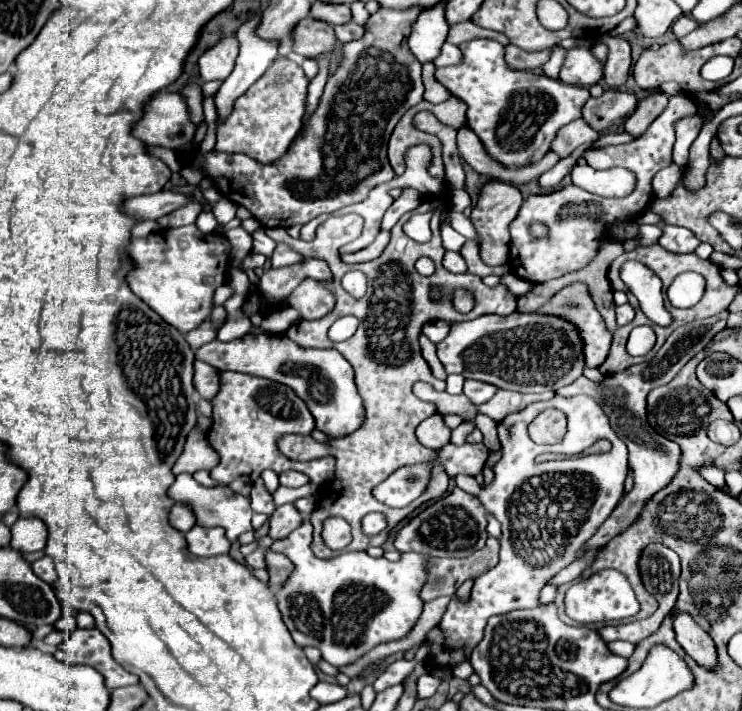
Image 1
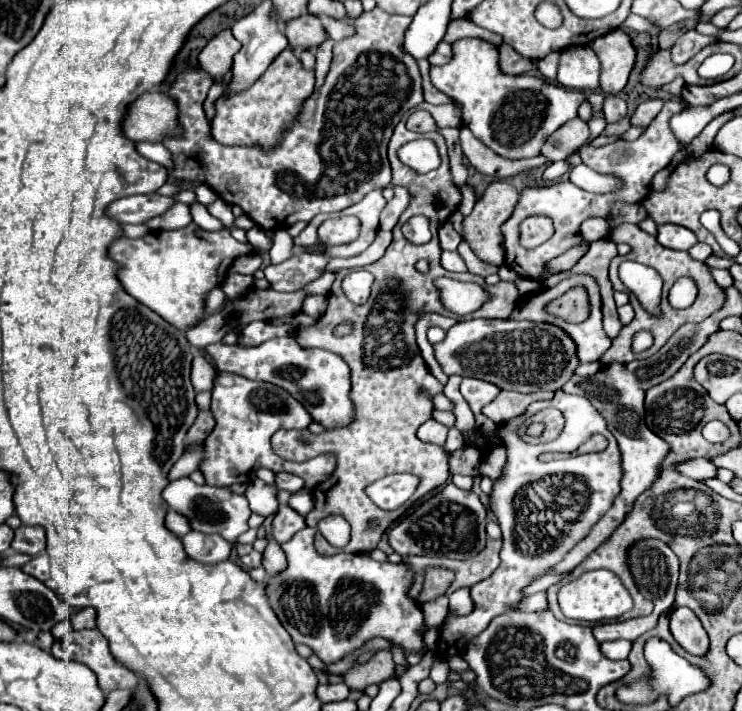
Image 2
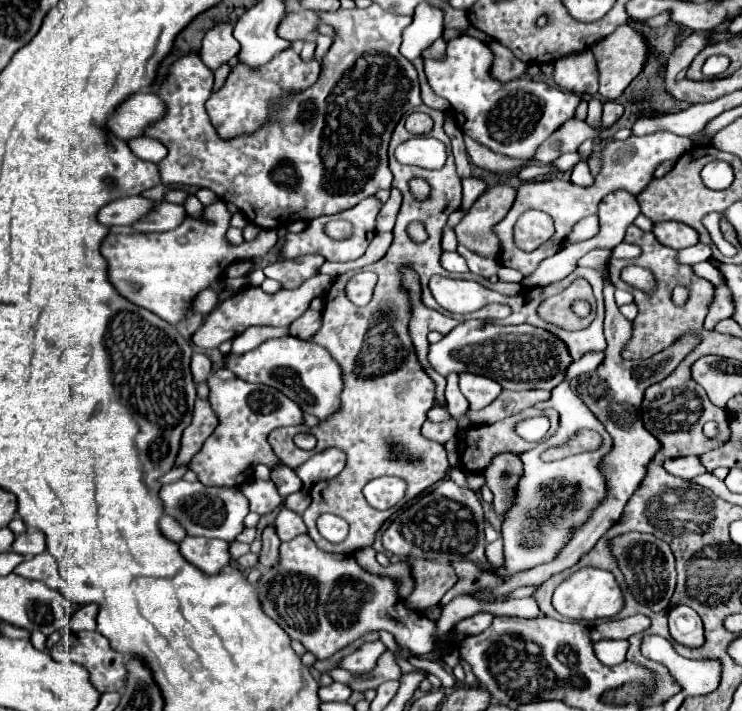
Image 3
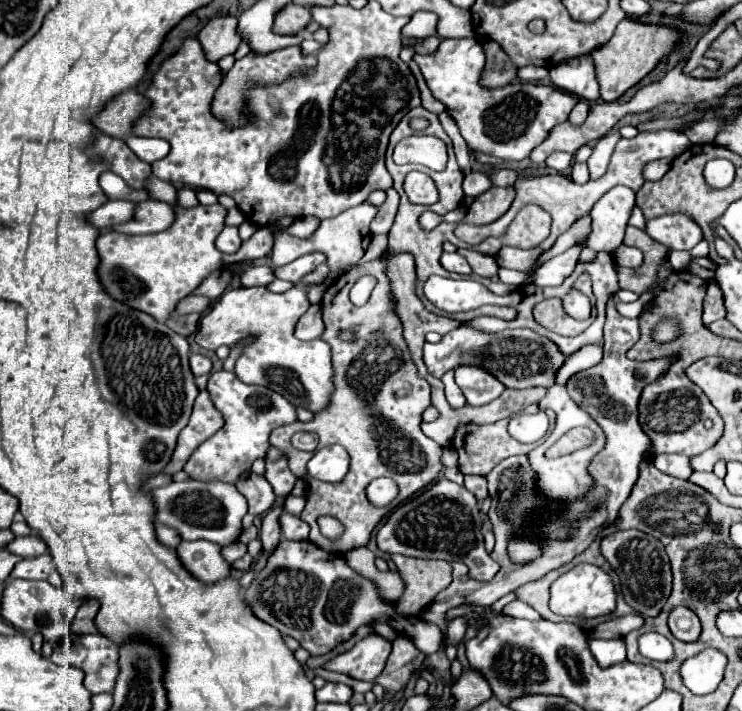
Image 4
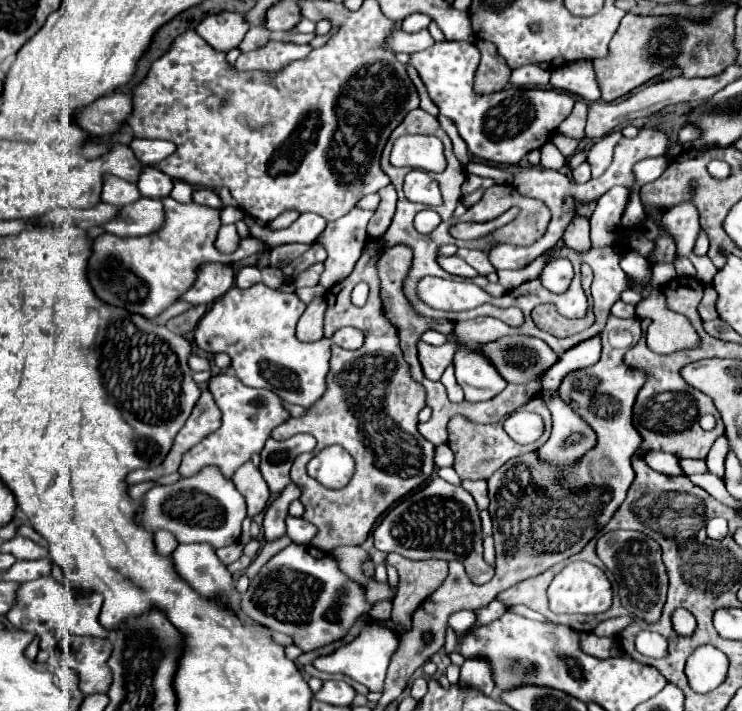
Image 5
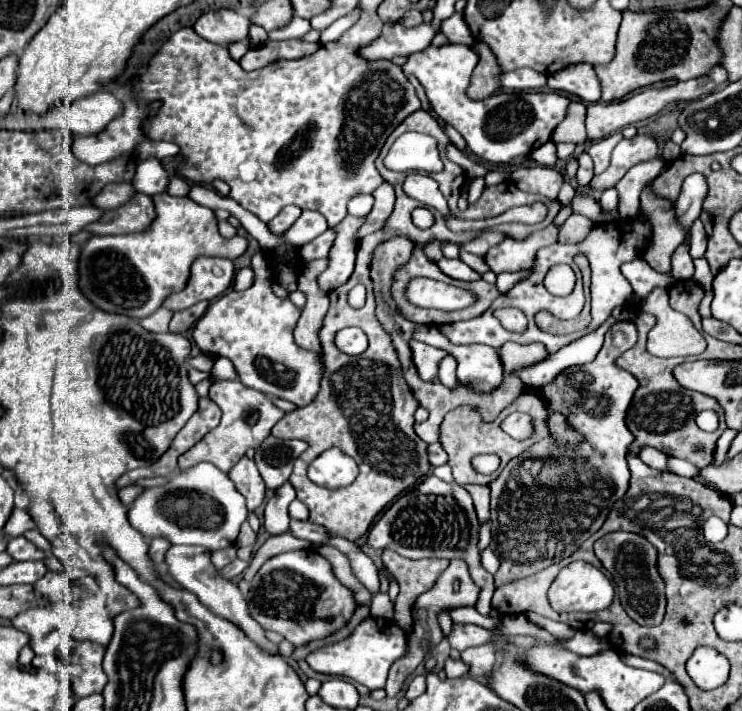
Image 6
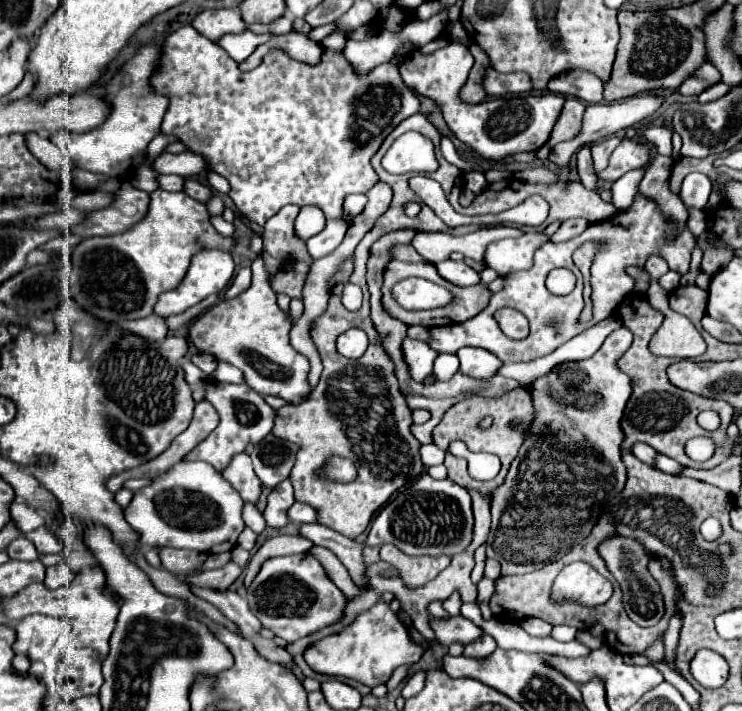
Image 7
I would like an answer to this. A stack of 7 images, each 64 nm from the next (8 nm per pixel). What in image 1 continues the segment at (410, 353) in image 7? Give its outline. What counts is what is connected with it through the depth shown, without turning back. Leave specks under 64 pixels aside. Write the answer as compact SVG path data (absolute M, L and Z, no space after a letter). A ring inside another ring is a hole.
M484 314L470 322L452 324L450 334L436 348L448 374L462 374L514 392L556 392L580 378L586 368L578 328L566 318L550 314Z

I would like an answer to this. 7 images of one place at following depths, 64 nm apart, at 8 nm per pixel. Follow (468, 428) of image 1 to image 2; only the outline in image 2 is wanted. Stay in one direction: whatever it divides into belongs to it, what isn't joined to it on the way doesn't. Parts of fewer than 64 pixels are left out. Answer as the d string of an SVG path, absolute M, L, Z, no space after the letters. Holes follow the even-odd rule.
M450 428L450 432L448 432L448 440L446 440L446 450L458 450L458 448L462 448L464 446L464 438L462 438L462 432L458 430L458 428Z

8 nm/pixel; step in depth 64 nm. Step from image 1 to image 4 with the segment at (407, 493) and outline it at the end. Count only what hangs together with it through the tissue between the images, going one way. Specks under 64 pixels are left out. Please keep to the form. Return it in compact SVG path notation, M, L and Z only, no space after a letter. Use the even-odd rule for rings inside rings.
M376 478L368 484L366 496L374 506L388 506L398 496L398 484L392 478Z

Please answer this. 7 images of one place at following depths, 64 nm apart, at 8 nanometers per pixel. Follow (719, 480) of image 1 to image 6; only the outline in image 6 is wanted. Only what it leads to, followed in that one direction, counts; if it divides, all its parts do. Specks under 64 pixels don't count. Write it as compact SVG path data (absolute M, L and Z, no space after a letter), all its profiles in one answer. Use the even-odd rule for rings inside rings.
M642 448L640 458L642 458L642 462L648 464L650 468L660 470L660 472L668 472L668 456L666 456L664 452L654 450L654 448Z

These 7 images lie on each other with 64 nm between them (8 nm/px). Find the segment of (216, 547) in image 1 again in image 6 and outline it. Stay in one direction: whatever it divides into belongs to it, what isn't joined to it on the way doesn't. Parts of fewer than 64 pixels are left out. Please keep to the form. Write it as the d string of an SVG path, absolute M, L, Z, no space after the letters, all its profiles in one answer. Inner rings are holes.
M172 546L168 550L168 556L166 556L166 566L168 566L170 576L178 584L182 584L186 590L194 592L202 600L204 606L208 606L212 612L218 612L218 616L224 616L226 620L238 624L250 636L250 640L254 640L260 648L264 648L268 652L278 652L278 646L272 644L268 638L264 638L264 630L260 628L260 624L256 624L256 620L252 620L248 616L248 606L246 606L246 600L240 594L238 586L232 580L218 574L218 570L214 568L214 564L210 560L210 550L208 548L202 548L202 546Z

